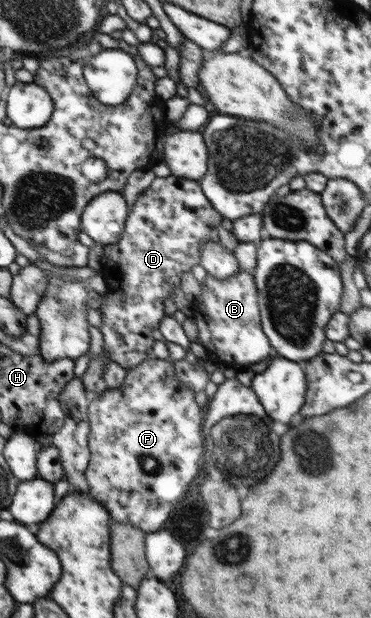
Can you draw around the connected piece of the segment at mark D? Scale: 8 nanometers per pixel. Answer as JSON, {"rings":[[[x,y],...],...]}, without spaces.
{"rings":[[[169,175],[166,177],[154,177],[148,187],[137,195],[137,198],[132,205],[131,210],[127,213],[125,224],[123,225],[123,232],[121,240],[115,244],[103,247],[103,264],[101,264],[100,274],[105,278],[105,284],[107,284],[107,290],[103,296],[103,304],[99,308],[99,314],[101,319],[101,326],[99,326],[99,332],[103,335],[103,352],[104,358],[115,362],[121,368],[131,369],[136,368],[140,362],[143,362],[145,358],[145,352],[151,350],[151,344],[153,344],[153,338],[151,338],[151,330],[157,328],[157,324],[160,324],[161,318],[163,318],[163,300],[173,299],[173,289],[179,284],[179,278],[185,272],[190,272],[191,267],[199,264],[200,252],[202,252],[202,245],[204,242],[214,242],[219,246],[224,246],[231,253],[234,246],[237,246],[240,242],[236,239],[233,233],[233,223],[227,222],[212,206],[208,198],[203,194],[201,184],[198,181],[186,179],[183,177]]]}

